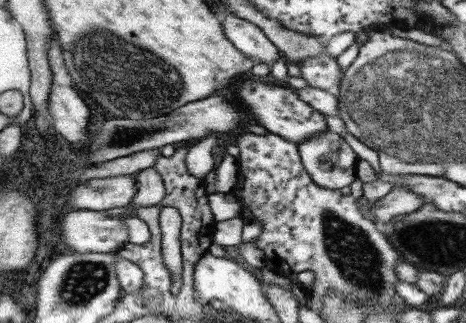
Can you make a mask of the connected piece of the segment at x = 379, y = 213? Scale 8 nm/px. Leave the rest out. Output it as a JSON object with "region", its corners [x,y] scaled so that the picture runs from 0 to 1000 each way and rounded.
{"region":[[[852,573],[845,585],[820,616],[800,625],[788,607],[777,607],[768,625],[803,659],[807,687],[839,687],[843,675],[863,666],[886,663],[901,647],[912,628],[921,625],[908,604],[886,594],[878,579]]]}

